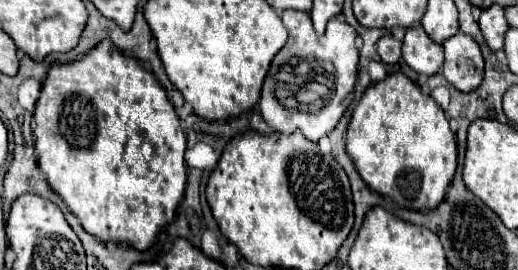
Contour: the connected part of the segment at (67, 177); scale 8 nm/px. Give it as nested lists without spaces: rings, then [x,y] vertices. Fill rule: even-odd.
[[[101,41],[99,45],[95,45],[95,49],[91,49],[89,53],[85,53],[77,61],[53,63],[51,65],[51,69],[47,73],[47,79],[41,85],[41,97],[39,97],[39,101],[35,105],[35,117],[33,119],[35,119],[33,137],[35,137],[35,153],[37,153],[39,169],[47,175],[49,185],[61,195],[61,199],[67,203],[71,213],[81,221],[83,229],[87,233],[91,233],[93,237],[97,237],[99,241],[103,241],[103,243],[107,243],[107,241],[127,243],[127,245],[131,245],[131,247],[135,247],[139,251],[145,251],[147,247],[151,247],[155,243],[155,239],[157,239],[159,229],[173,221],[175,209],[177,209],[179,201],[183,199],[185,179],[187,179],[187,165],[185,165],[185,159],[183,159],[187,139],[185,139],[185,133],[181,129],[179,117],[177,117],[169,97],[165,95],[165,89],[155,79],[155,75],[151,71],[147,71],[135,57],[123,55],[115,45],[111,45],[111,41]]]

